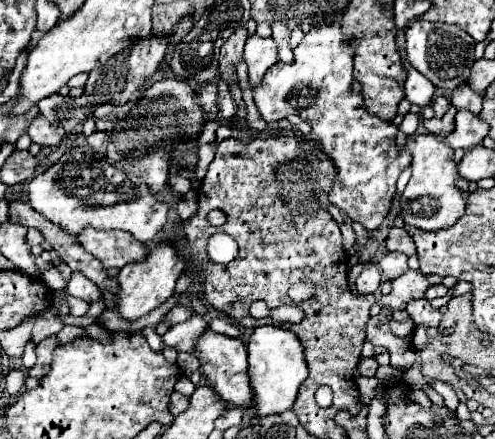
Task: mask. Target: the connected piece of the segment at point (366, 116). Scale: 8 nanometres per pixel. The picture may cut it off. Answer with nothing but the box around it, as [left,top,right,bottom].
[253,19,411,229]

